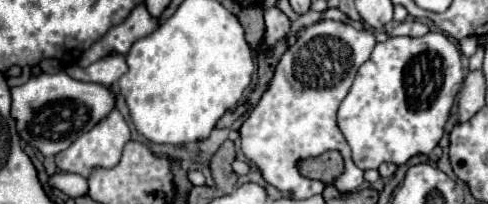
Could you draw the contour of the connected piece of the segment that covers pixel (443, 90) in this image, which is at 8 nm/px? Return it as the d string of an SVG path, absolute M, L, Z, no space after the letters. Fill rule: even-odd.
M427 33L423 37L389 37L387 41L377 43L369 61L359 67L351 89L337 111L337 123L353 151L355 165L365 171L377 169L381 163L403 165L419 153L429 155L443 137L443 127L449 119L449 111L461 83L461 53L443 33Z

